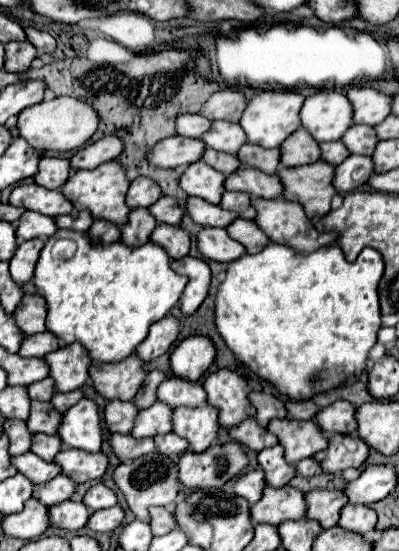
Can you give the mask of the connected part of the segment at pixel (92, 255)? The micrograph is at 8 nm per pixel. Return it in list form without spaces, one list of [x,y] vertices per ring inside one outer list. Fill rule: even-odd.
[[[58,230],[50,236],[34,268],[34,286],[46,300],[48,332],[64,340],[64,344],[80,342],[94,362],[128,358],[148,336],[148,328],[162,320],[180,300],[186,282],[186,276],[170,268],[164,248],[154,246],[154,242],[140,248],[130,248],[122,242],[90,244],[86,232],[72,230]],[[60,238],[76,242],[76,252],[68,260],[52,254],[52,246]]]

